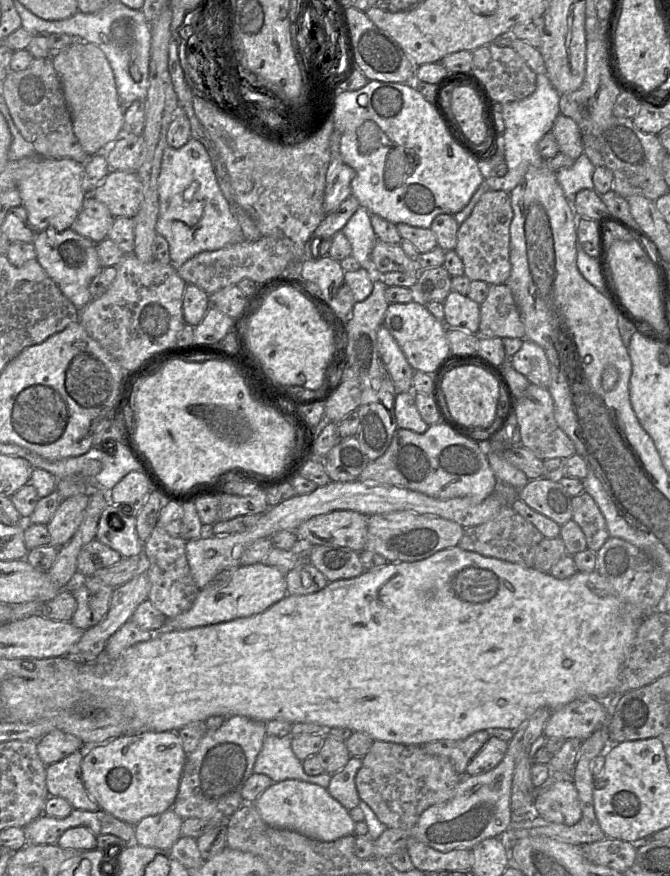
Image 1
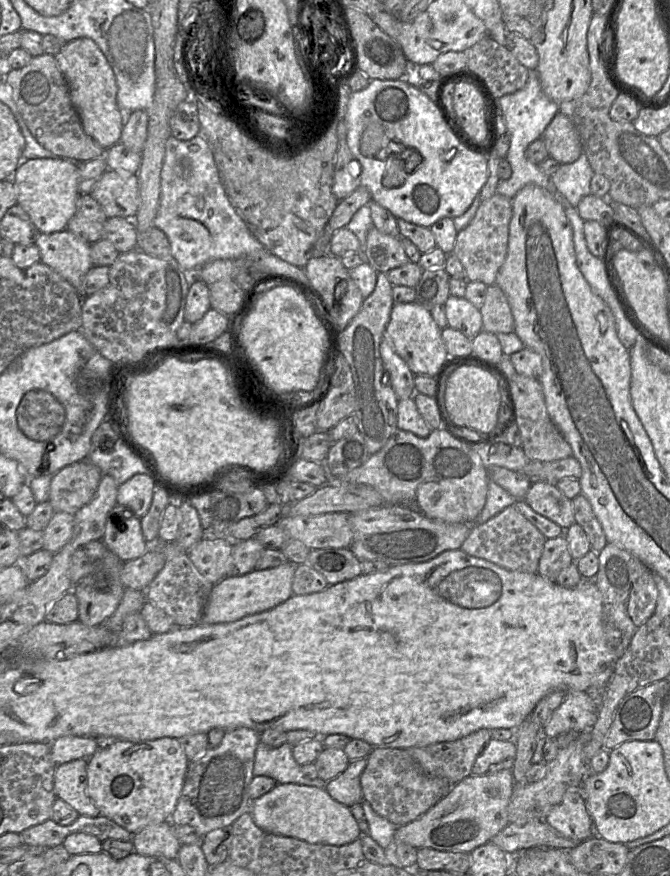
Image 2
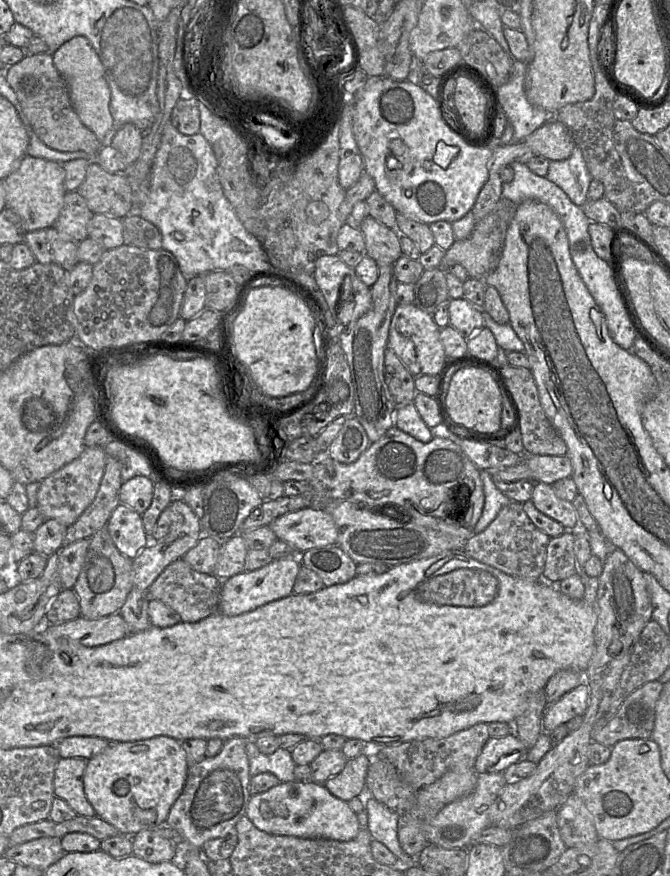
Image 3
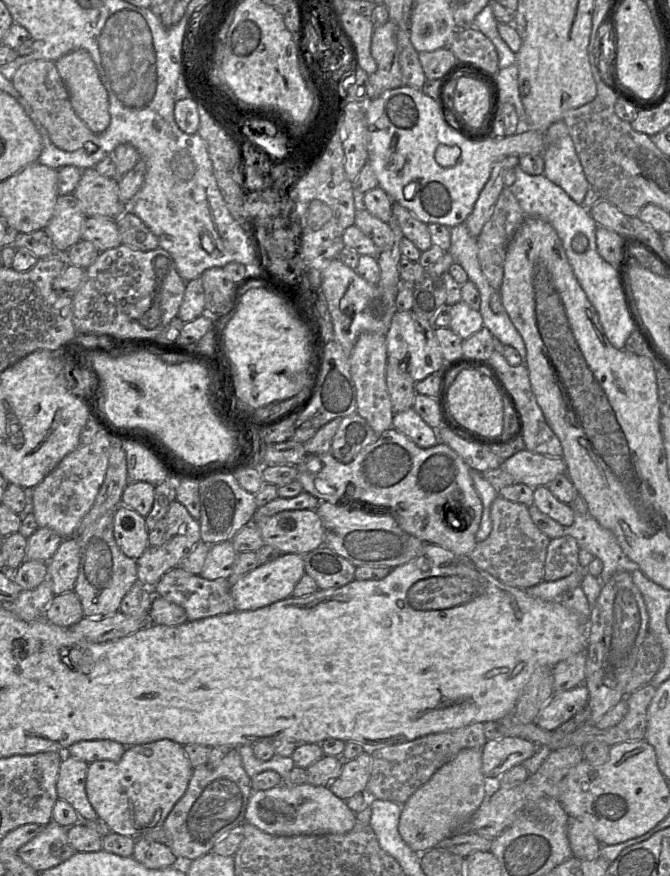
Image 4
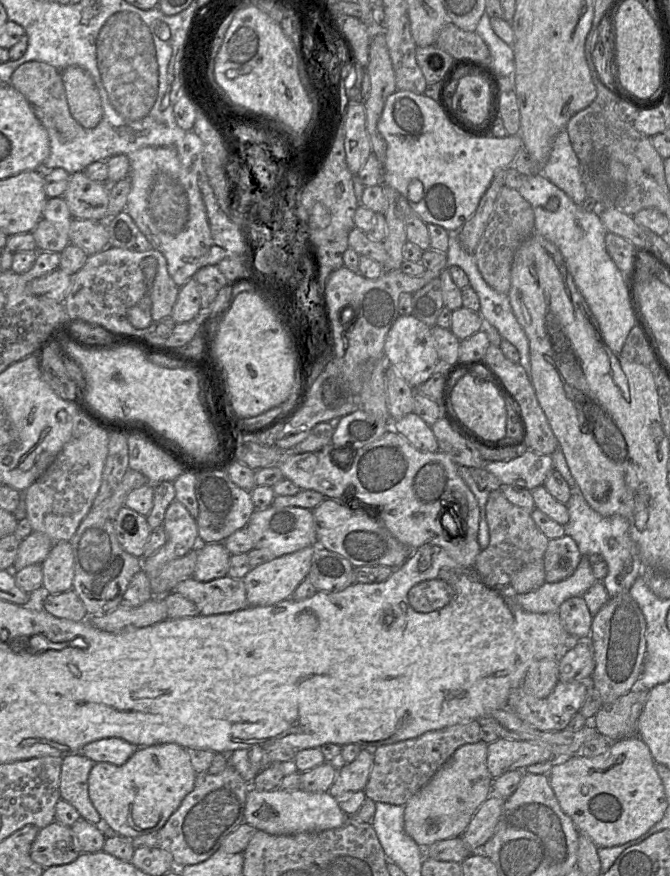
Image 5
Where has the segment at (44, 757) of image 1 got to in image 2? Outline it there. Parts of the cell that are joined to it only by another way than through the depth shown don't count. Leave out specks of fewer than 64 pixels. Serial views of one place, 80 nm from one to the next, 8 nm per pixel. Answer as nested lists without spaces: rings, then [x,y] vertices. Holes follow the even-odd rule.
[[[62,736],[50,744],[51,755],[57,765],[78,758],[90,758],[106,741],[87,736]]]

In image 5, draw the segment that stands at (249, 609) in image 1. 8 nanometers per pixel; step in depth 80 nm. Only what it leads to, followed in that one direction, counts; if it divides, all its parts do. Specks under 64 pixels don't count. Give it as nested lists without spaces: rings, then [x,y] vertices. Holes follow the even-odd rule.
[[[314,546],[276,557],[243,578],[249,606],[270,606],[291,597],[311,567]]]

